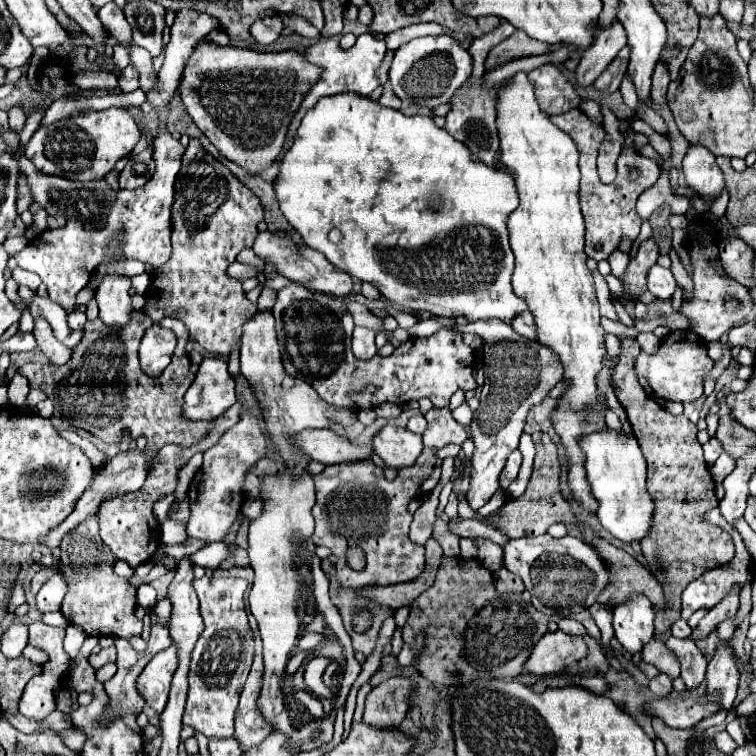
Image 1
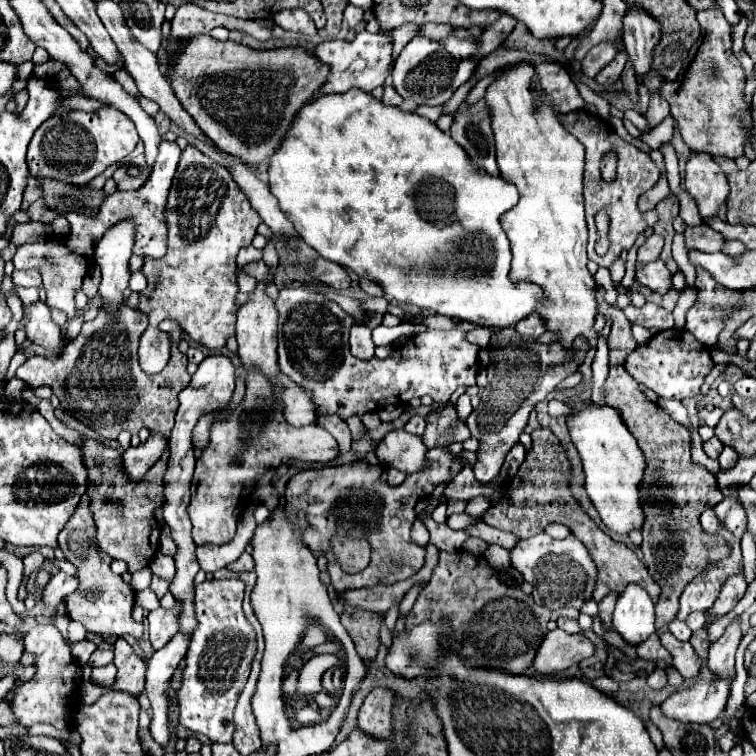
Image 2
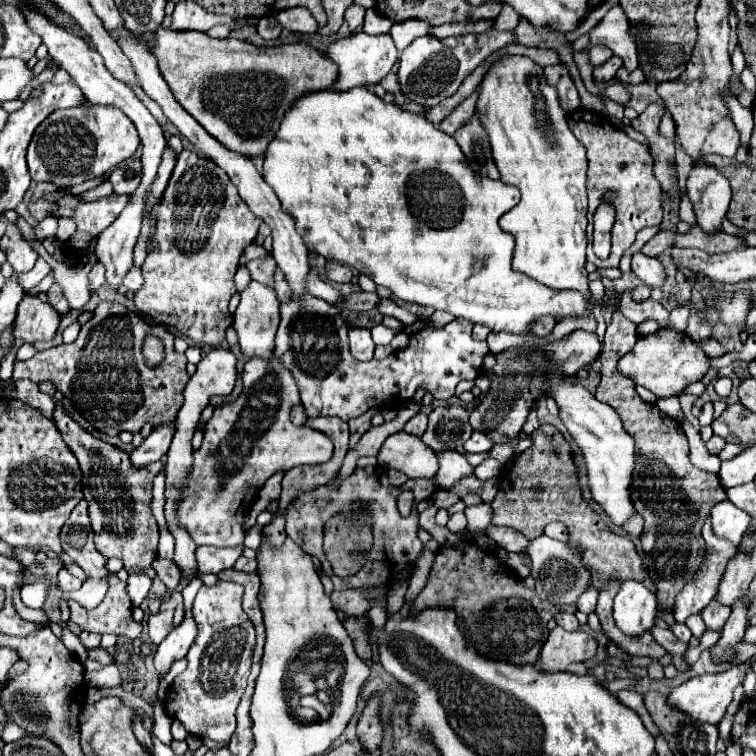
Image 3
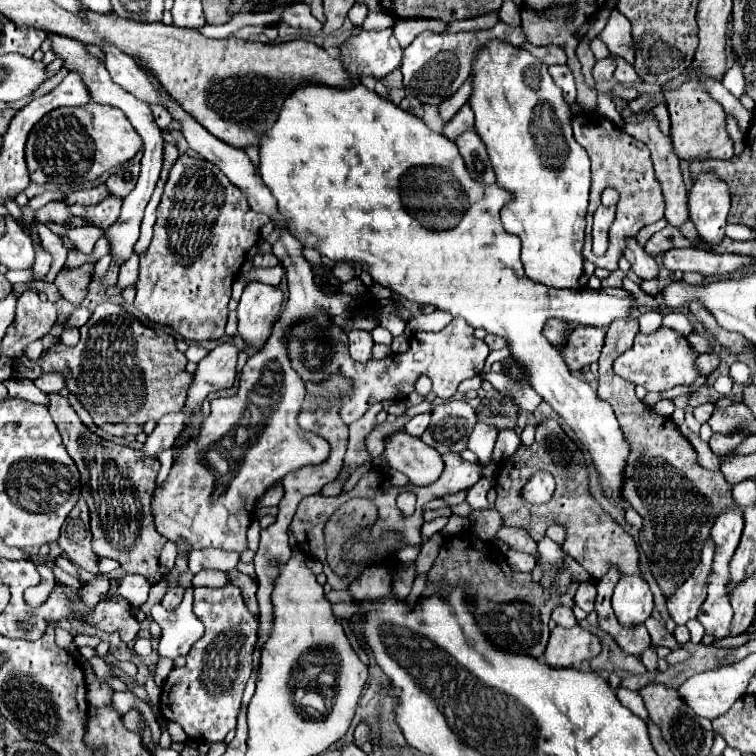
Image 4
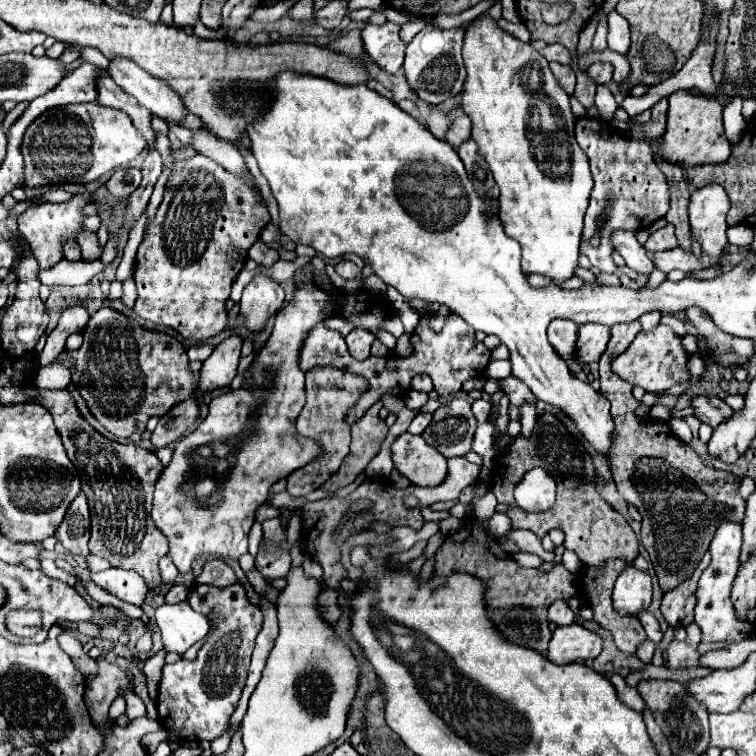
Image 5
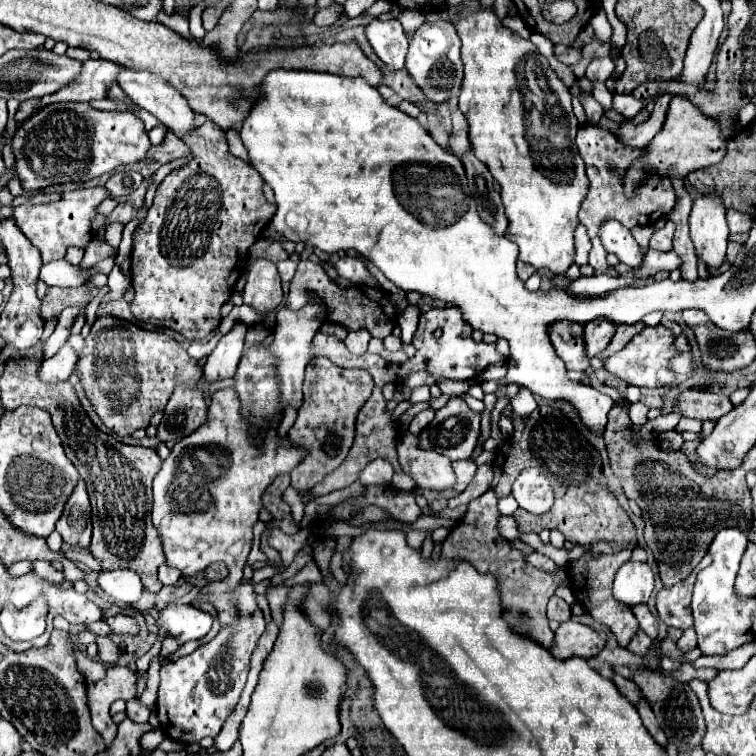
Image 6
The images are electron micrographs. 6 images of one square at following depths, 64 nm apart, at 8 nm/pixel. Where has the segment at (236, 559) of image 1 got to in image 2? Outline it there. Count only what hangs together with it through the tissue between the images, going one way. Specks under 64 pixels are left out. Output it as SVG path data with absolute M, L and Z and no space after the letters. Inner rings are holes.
M244 552L236 562L232 562L232 564L228 564L228 568L230 570L234 570L234 572L250 572L252 568L254 568L254 564L252 564L252 556L248 554L248 552Z

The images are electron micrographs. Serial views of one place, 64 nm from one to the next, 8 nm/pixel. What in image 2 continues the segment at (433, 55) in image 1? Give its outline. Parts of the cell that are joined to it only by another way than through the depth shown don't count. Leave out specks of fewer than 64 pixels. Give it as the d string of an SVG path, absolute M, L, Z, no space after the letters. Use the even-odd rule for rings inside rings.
M426 36L412 38L394 60L392 66L392 84L402 98L414 100L416 104L426 106L442 106L452 98L458 86L462 86L474 72L478 58L478 44L474 38L460 40L456 36L448 36L444 40L430 40Z

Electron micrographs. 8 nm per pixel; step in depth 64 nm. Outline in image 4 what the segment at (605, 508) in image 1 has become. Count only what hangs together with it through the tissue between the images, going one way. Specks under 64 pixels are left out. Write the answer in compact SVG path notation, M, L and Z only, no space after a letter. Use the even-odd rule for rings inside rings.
M308 84L308 88L298 88L292 96L288 96L288 100L284 102L284 108L280 110L280 120L276 120L276 124L268 130L268 136L264 136L262 144L260 144L260 176L264 180L264 184L272 190L272 194L278 200L278 208L280 214L284 214L290 220L290 232L294 236L298 236L298 240L306 246L306 248L314 248L318 250L322 256L336 260L336 262L360 262L370 276L374 278L376 284L390 288L392 292L396 292L398 296L418 302L418 304L430 304L436 306L440 310L450 312L452 316L460 316L464 318L472 328L484 328L490 334L498 334L502 338L506 338L510 342L510 352L514 356L514 360L518 360L518 364L526 370L532 388L558 412L558 416L564 418L564 422L568 424L568 428L574 430L574 434L578 436L578 440L588 448L588 452L592 454L592 464L598 470L598 480L600 480L600 488L602 494L620 510L628 510L628 502L622 498L622 484L624 484L624 468L626 468L626 460L628 460L628 440L624 438L624 432L620 430L620 424L612 412L612 406L604 400L600 400L596 396L596 392L590 388L588 382L572 376L568 372L568 368L564 368L562 356L560 352L556 352L556 348L552 344L548 344L548 340L544 340L542 334L542 324L548 318L560 318L560 320L574 320L580 322L584 326L608 326L612 320L616 318L628 318L630 316L630 306L632 306L632 298L626 290L618 290L618 288L602 288L602 290L556 290L556 288L548 288L540 282L530 280L524 274L524 268L520 264L520 240L512 234L508 234L502 224L500 224L500 210L504 208L504 204L508 204L512 200L512 194L504 188L500 188L498 184L480 184L474 182L472 176L468 174L464 160L458 152L458 146L448 140L446 136L430 130L422 118L402 110L400 106L394 106L388 98L378 96L376 92L368 90L364 84L356 84L350 88L320 88L314 84Z

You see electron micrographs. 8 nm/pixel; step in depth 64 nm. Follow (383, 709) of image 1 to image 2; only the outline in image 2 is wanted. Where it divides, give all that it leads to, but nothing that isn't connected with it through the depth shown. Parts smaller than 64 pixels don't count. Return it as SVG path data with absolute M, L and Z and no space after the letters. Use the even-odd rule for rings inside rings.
M378 686L366 698L358 714L358 726L368 730L370 736L390 738L392 734L392 708L396 704L396 696L392 688Z

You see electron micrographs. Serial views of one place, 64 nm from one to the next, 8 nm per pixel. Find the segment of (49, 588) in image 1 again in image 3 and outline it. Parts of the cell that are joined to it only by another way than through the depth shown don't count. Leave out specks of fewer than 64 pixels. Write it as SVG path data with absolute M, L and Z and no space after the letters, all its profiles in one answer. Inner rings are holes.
M61 568L58 572L58 585L65 592L71 592L82 586L82 580L78 580L78 578L70 576L70 574L66 572L66 568Z

